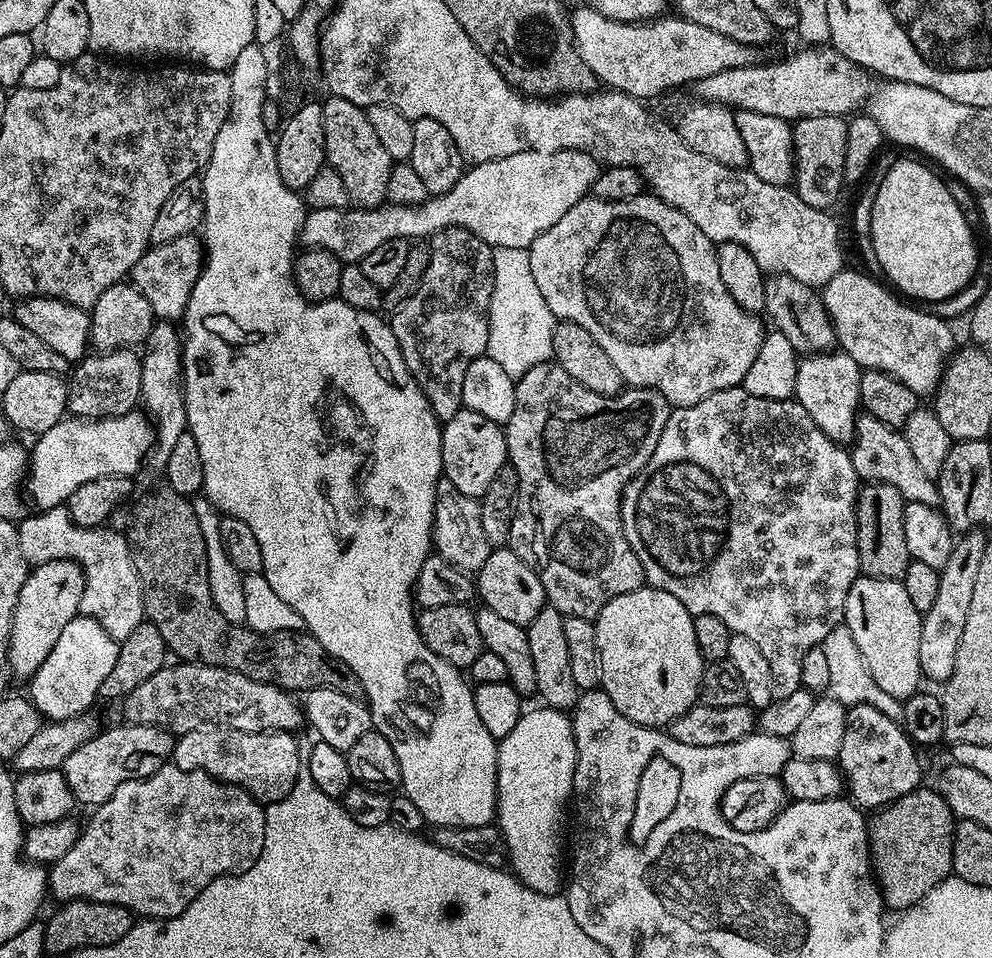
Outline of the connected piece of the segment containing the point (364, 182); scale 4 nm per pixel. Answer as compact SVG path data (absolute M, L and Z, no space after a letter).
M329 95L327 99L322 103L322 130L326 138L326 154L324 155L326 164L336 170L339 177L343 179L343 184L349 195L349 205L357 208L379 208L388 198L386 185L390 182L390 170L394 162L390 158L390 154L386 154L381 140L375 136L365 109L360 108L354 102L346 102L346 98L341 96Z

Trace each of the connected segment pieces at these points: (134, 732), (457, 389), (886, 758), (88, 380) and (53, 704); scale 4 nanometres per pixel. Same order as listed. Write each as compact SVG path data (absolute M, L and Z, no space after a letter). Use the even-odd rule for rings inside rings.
M127 722L121 725L121 728L105 727L94 738L90 738L90 742L78 746L78 750L74 750L74 754L64 760L62 771L77 805L105 804L110 794L122 786L122 782L146 778L169 763L174 737L168 729Z
M447 228L431 237L430 262L418 290L391 313L398 350L430 410L443 422L464 407L462 381L474 358L488 350L488 311L494 290L493 247L465 228Z
M868 704L854 705L846 714L846 734L842 734L842 750L838 757L838 767L844 774L846 792L861 809L879 810L886 804L910 794L921 787L920 760L916 757L917 745L904 733L903 728L886 718L880 710Z
M130 348L85 356L71 369L70 379L67 381L68 412L82 420L105 420L133 411L140 400L142 386L140 361L141 357Z
M76 616L62 630L54 650L46 654L46 662L30 678L32 684L26 689L32 704L39 710L45 721L66 720L85 715L92 703L97 703L102 681L110 674L118 659L119 643L102 630L98 622L89 616Z

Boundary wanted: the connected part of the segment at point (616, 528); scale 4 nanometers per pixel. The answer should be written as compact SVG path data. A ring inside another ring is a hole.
M555 362L534 366L516 380L514 414L503 425L508 464L518 474L516 513L507 547L538 574L545 601L565 617L595 621L606 602L645 587L642 562L626 542L620 499L628 483L650 462L671 413L668 399L654 388L629 387L618 396L594 394Z

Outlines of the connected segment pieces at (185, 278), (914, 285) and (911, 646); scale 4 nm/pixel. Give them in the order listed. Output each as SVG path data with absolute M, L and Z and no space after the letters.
M195 235L183 236L174 238L174 242L149 247L133 266L130 282L138 291L146 294L146 300L150 302L157 321L176 322L183 317L194 290L194 282L198 282L203 269L204 249L201 241Z
M897 159L896 164L890 166L886 178L882 178L882 186L878 186L870 214L868 237L874 242L875 263L880 264L881 270L888 275L887 283L897 293L905 297L913 296L908 298L916 302L948 300L951 296L958 295L976 272L976 240L972 237L972 228L968 225L959 202L952 197L951 190L926 165L919 164L924 162L916 160Z
M863 574L857 576L846 594L842 624L853 635L854 643L879 689L886 690L900 701L909 700L915 692L921 691L919 646L922 613L914 610L914 602L910 602L910 594L906 594L903 582L870 578Z

